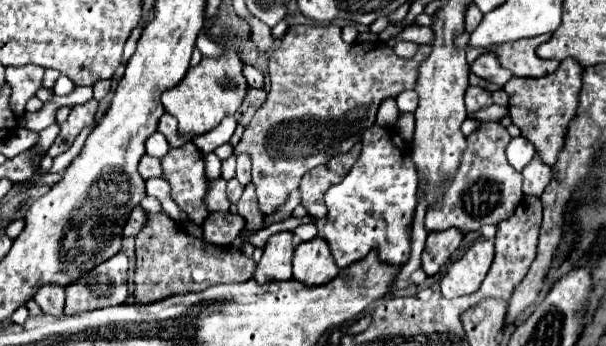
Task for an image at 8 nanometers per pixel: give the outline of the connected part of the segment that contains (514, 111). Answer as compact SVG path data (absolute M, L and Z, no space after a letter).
M567 58L559 64L553 74L543 78L517 78L513 76L503 90L509 94L509 114L515 126L521 128L521 136L527 138L543 164L553 166L559 150L563 148L563 138L571 118L575 116L579 90L581 90L581 72L583 68L575 64L577 60Z

